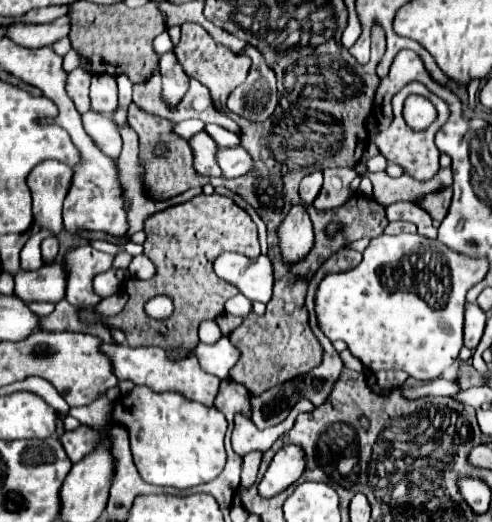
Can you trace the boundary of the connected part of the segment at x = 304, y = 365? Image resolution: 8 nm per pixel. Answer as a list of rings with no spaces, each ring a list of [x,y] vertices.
[[[328,217],[328,221],[312,221],[314,223],[314,247],[310,249],[310,253],[304,259],[300,259],[294,265],[284,263],[284,259],[280,255],[278,239],[274,239],[276,243],[268,243],[268,257],[272,259],[274,277],[276,277],[274,297],[266,305],[264,317],[248,315],[242,321],[242,325],[230,333],[230,341],[242,351],[240,361],[230,371],[230,377],[234,381],[242,383],[252,395],[260,395],[266,389],[280,385],[288,379],[294,379],[302,373],[308,373],[310,369],[318,367],[318,363],[322,363],[322,353],[324,353],[322,345],[308,325],[308,309],[304,305],[308,287],[304,287],[304,285],[314,277],[314,273],[320,269],[320,265],[330,255],[334,255],[336,251],[340,251],[346,245],[346,239],[342,235],[326,237],[324,227],[330,221],[338,221],[338,217]]]

